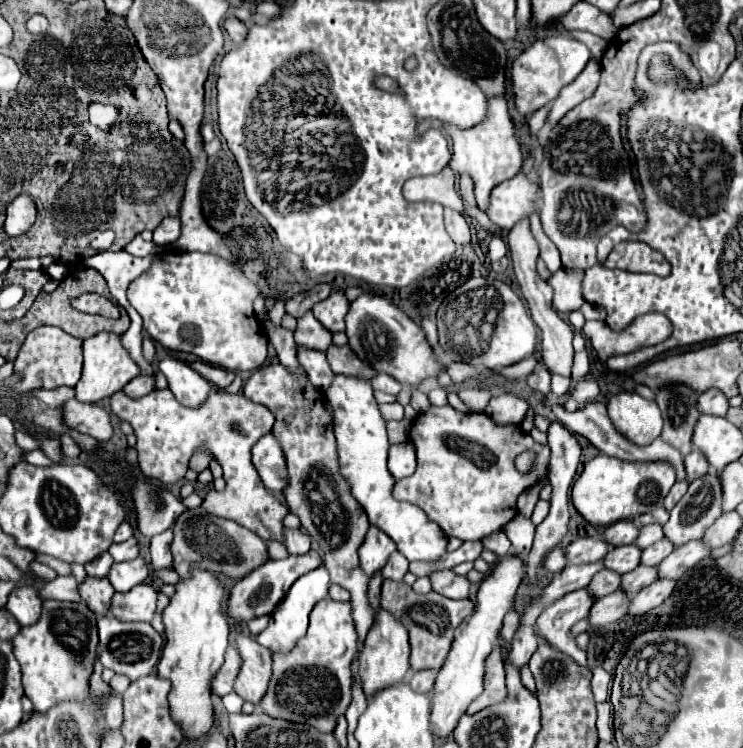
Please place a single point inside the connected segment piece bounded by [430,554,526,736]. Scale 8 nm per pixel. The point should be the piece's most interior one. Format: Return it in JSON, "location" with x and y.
{"location":[461,680]}

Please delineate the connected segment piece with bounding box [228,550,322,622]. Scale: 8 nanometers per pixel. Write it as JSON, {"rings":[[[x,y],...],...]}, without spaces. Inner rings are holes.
{"rings":[[[310,550],[302,556],[294,556],[290,554],[288,558],[284,560],[266,560],[266,564],[254,568],[248,576],[244,576],[234,588],[232,588],[232,594],[230,594],[230,600],[228,600],[228,614],[234,618],[234,620],[250,620],[250,618],[258,618],[258,616],[264,616],[264,614],[272,614],[274,608],[280,604],[280,600],[286,596],[286,592],[290,590],[290,586],[306,572],[318,568],[322,564],[322,558],[316,550]]]}

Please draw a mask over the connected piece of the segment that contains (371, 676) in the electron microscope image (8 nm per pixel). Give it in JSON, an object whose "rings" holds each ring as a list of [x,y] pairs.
{"rings":[[[378,608],[374,624],[366,636],[366,642],[360,652],[360,672],[362,672],[362,686],[366,688],[366,696],[376,692],[378,688],[386,688],[386,684],[398,684],[408,676],[408,658],[410,658],[410,642],[406,626],[394,618],[392,612],[386,608]]]}

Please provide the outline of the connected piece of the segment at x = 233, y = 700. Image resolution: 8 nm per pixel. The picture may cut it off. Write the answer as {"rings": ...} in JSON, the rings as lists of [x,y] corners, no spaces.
{"rings":[[[230,692],[230,694],[222,696],[222,704],[224,704],[224,708],[226,708],[228,712],[240,712],[244,700],[242,700],[236,692]]]}

